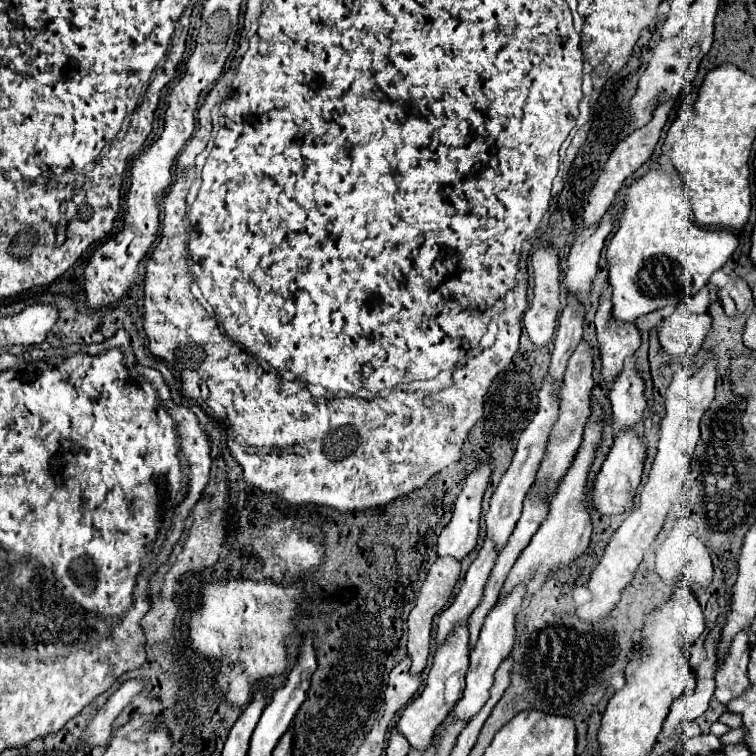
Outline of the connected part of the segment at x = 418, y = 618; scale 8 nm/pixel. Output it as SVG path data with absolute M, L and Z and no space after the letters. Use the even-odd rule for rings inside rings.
M438 558L432 564L432 568L430 568L430 572L428 572L428 576L426 576L422 588L420 588L420 594L416 598L416 606L408 614L408 656L412 660L412 666L410 666L410 672L412 674L422 672L422 668L426 666L428 652L430 652L430 632L432 632L434 614L438 614L446 606L446 602L448 602L448 598L450 598L450 594L454 590L454 584L460 578L460 570L462 568L460 568L460 562L458 560Z

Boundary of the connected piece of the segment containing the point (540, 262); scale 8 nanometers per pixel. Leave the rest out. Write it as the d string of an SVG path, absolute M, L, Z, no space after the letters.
M540 246L538 250L534 250L530 262L532 262L532 270L534 270L534 298L530 302L530 308L522 316L522 324L524 324L524 330L528 332L530 342L534 346L538 346L538 348L544 348L552 340L552 336L554 336L558 310L560 310L560 302L558 302L560 264L558 264L556 250L552 250L550 246Z

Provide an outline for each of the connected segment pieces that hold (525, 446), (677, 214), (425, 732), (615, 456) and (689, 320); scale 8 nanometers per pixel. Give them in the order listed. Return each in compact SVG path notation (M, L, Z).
M546 378L544 386L540 390L538 410L536 410L532 422L528 424L528 428L520 434L514 458L512 458L506 474L502 476L500 484L496 486L496 490L494 490L492 498L490 498L490 504L488 504L488 512L486 512L486 518L484 518L486 520L486 536L494 542L496 550L504 548L504 544L508 542L508 536L512 534L512 530L516 526L516 520L520 518L524 492L528 492L528 488L532 484L532 476L536 474L536 468L540 466L540 456L544 456L544 444L548 440L548 432L550 432L552 424L556 422L556 416L558 416L558 410L560 410L558 406L560 406L558 398L552 396L552 382Z
M656 168L626 188L624 206L616 220L618 230L606 248L606 262L612 286L612 318L620 322L634 322L642 314L672 306L672 296L682 300L696 294L738 246L738 238L728 228L700 228L684 194L666 172Z
M464 624L464 628L456 628L456 636L452 636L452 640L448 640L448 644L444 644L444 648L436 650L422 694L404 708L404 712L396 724L396 730L408 740L410 748L426 750L430 746L432 734L438 728L440 720L444 720L444 716L448 716L448 708L452 708L452 704L456 704L456 700L460 700L460 692L464 690L464 672L468 670L468 656L470 656L468 626Z
M628 430L628 432L620 432L620 436L614 438L614 446L610 448L600 472L596 474L592 490L590 490L592 506L600 514L622 514L622 512L632 510L636 488L638 488L640 476L642 476L644 456L646 456L646 444L640 434Z
M672 312L658 326L658 342L670 356L694 356L710 330L710 322L708 314Z

